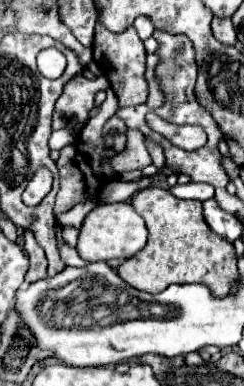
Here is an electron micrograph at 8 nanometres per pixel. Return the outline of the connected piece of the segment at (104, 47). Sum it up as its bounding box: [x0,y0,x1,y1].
[94,23,148,107]

